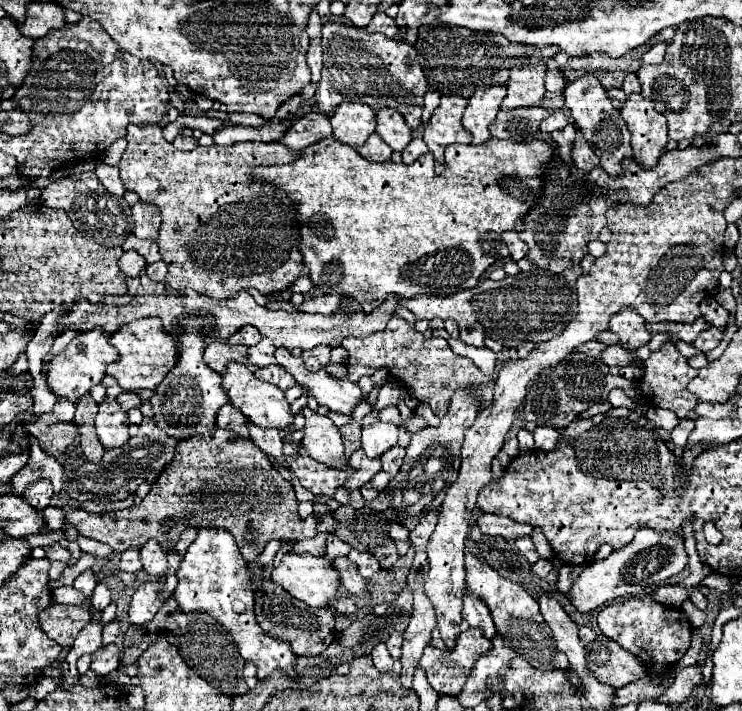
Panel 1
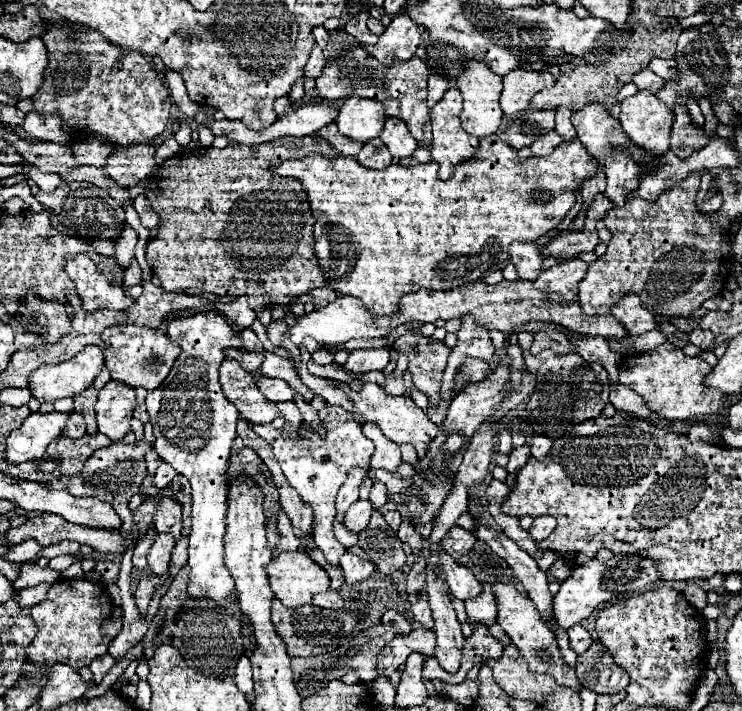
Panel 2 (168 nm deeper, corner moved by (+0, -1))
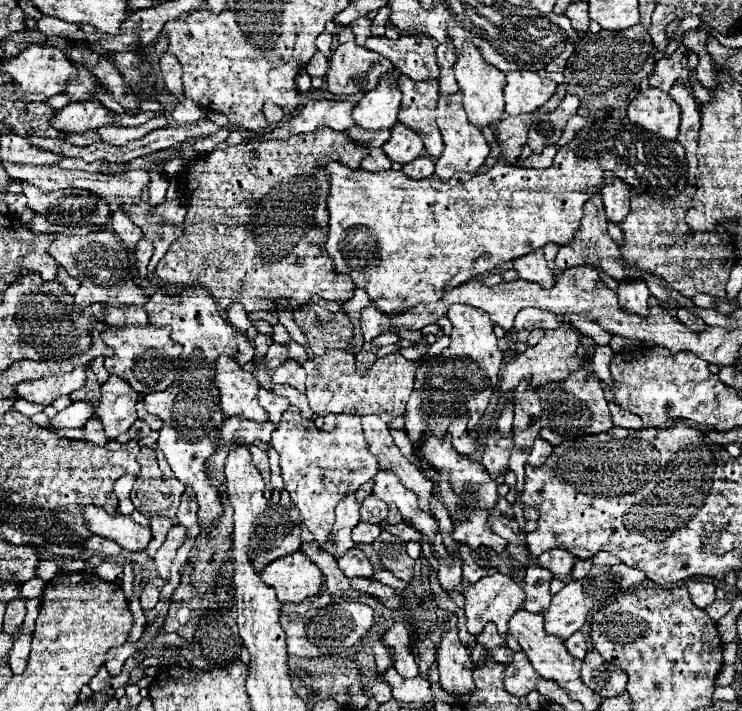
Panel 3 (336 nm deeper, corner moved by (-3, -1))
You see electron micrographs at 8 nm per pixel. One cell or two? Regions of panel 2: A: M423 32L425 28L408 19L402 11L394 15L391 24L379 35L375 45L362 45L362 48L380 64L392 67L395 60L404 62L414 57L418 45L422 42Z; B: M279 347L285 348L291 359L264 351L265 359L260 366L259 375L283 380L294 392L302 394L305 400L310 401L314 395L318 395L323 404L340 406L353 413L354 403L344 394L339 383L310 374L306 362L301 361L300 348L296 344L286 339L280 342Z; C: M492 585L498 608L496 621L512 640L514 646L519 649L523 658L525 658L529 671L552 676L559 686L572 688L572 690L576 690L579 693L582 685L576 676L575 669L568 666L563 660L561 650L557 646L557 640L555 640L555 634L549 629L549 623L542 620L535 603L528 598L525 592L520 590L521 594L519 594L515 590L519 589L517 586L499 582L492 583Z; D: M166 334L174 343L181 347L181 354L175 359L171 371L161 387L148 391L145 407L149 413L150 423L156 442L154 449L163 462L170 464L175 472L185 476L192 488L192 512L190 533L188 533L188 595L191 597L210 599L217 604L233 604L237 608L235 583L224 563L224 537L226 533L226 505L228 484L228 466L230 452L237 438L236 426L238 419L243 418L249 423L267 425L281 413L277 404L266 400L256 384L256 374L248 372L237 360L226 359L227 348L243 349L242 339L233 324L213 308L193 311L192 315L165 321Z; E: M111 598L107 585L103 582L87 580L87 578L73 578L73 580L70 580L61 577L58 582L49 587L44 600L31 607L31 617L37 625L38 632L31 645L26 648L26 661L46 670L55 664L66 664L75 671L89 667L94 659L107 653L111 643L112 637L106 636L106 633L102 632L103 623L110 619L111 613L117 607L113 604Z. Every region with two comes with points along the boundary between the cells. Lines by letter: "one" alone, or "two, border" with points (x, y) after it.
A: one
B: two, border (292, 359), (300, 379), (314, 394)
C: one
D: two, border (225, 358), (218, 367), (217, 378), (222, 393), (232, 403), (240, 417)
E: one

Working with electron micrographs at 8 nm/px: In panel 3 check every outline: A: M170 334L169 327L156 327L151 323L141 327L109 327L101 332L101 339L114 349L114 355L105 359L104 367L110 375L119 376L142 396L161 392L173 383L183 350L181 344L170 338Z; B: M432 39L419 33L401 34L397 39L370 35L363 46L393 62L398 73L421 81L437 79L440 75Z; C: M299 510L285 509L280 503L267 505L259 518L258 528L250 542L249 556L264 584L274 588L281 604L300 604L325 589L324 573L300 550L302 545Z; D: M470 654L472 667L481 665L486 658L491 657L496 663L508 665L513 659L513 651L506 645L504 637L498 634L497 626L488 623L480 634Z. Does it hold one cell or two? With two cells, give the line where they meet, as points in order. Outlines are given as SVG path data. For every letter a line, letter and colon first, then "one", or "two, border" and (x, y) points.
A: one
B: one
C: two, border (299, 549), (276, 557), (259, 571)
D: one

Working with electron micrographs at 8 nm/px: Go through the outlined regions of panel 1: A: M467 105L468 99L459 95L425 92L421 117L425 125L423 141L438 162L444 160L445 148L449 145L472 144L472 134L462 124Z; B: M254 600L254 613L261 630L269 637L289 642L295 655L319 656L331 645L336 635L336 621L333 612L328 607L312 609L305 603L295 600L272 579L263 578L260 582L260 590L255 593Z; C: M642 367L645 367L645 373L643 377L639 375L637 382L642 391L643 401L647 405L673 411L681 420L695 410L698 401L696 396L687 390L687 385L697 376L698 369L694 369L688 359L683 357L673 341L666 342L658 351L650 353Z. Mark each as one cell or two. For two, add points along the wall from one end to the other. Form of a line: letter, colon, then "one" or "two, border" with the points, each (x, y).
A: two, border (441, 95), (439, 103), (434, 108), (426, 124)
B: one
C: one

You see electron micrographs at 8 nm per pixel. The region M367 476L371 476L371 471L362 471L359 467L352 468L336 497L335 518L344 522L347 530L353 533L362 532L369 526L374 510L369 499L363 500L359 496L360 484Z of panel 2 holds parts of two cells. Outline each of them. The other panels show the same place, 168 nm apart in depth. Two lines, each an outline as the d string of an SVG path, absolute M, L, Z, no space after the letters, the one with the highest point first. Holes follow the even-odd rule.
M355 467L349 471L348 476L341 486L339 493L336 497L336 516L339 522L345 521L346 513L353 503L357 503L360 499L359 488L364 478L371 476L371 471L362 471L362 468Z
M359 499L357 500L357 503L353 503L345 516L344 525L347 527L347 530L350 530L353 533L365 530L365 528L369 526L373 510L373 505L370 504L369 499Z

